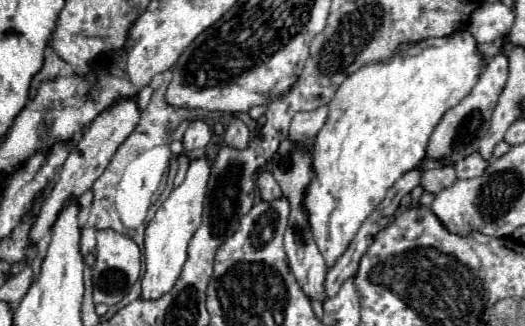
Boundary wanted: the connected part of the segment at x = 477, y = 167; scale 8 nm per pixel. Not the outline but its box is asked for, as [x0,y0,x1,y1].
[455,151,489,179]

